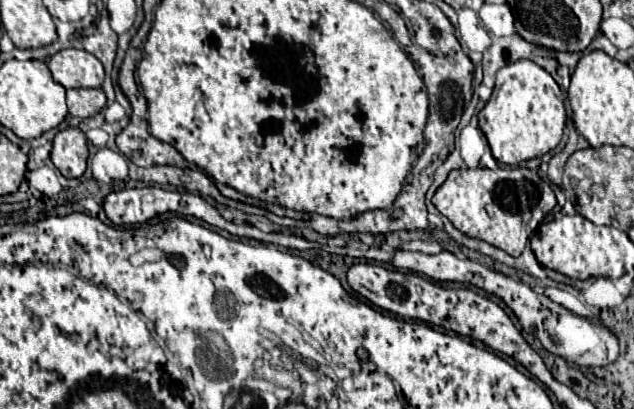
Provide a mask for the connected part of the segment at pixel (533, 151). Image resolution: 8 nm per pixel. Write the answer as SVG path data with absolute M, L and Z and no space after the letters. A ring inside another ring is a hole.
M517 60L517 62L503 66L497 72L497 84L493 88L493 94L491 94L487 106L479 112L479 128L483 130L483 134L489 140L493 158L507 166L543 156L549 150L553 150L561 142L563 128L565 128L565 104L563 104L563 98L557 96L557 84L555 84L553 76L531 60Z

